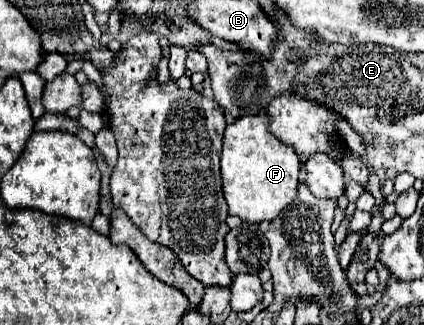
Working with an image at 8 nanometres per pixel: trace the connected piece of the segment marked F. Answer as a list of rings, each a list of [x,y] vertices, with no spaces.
[[[262,115],[240,117],[226,127],[220,167],[228,211],[248,223],[276,219],[296,197],[300,159],[292,147],[284,145],[268,131],[268,119]]]

